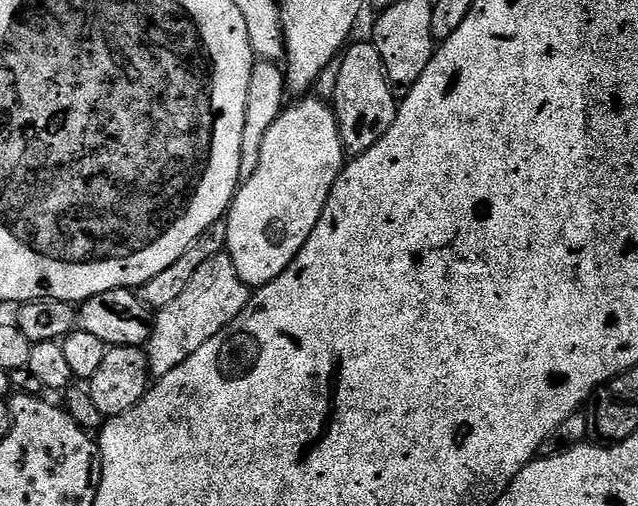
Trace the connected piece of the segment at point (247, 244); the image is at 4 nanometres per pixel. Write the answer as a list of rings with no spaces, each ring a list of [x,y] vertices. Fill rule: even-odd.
[[[304,96],[296,103],[285,105],[270,130],[262,138],[261,155],[254,176],[242,183],[226,215],[228,223],[228,244],[226,252],[238,268],[249,288],[270,284],[302,252],[302,244],[310,240],[310,232],[318,224],[326,208],[326,200],[336,183],[336,177],[346,165],[346,151],[340,139],[335,109],[327,101],[315,96]]]

